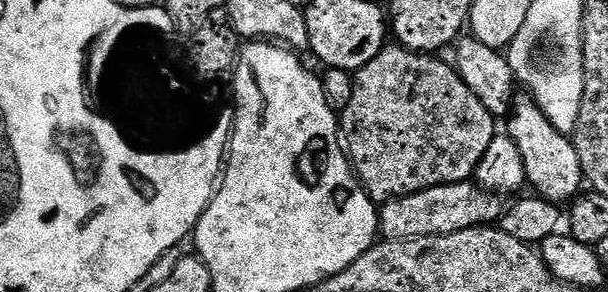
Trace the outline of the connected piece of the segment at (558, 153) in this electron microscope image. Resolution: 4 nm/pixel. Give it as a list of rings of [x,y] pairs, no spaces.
[[[527,93],[521,94],[513,102],[512,110],[507,116],[506,122],[508,122],[506,134],[512,138],[514,145],[518,145],[518,150],[522,153],[522,165],[526,165],[527,186],[529,188],[533,187],[536,190],[533,192],[539,198],[557,205],[564,205],[581,194],[585,182],[582,165],[578,162],[578,149],[574,149],[569,136],[558,133],[558,129],[554,129],[554,125],[550,125],[550,117],[546,117],[546,113],[542,113],[542,109],[533,101],[531,95]]]

